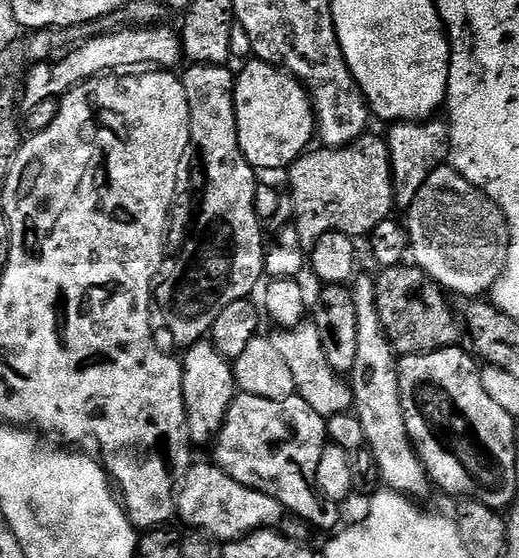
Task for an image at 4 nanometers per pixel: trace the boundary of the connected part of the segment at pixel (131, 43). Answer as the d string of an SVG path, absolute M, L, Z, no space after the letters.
M125 25L122 31L113 31L110 35L97 35L86 41L82 47L66 53L62 59L50 58L37 61L25 75L25 88L19 91L19 103L28 109L40 105L48 99L60 100L80 83L89 79L121 73L126 69L173 69L177 62L182 62L181 36L176 30L162 25Z

